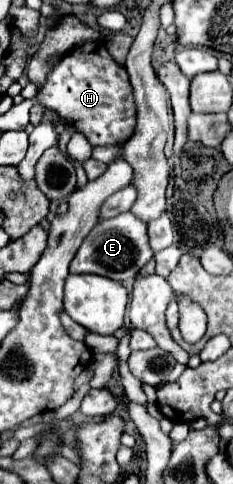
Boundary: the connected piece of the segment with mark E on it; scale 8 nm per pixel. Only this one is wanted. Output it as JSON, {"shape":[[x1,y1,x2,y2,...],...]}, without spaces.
{"shape":[[125,212,109,222,99,222,93,232,85,238,79,252,71,262,71,274,99,274,111,280,133,280,139,270,153,258,153,250,149,246,147,224,139,220,135,214]]}

